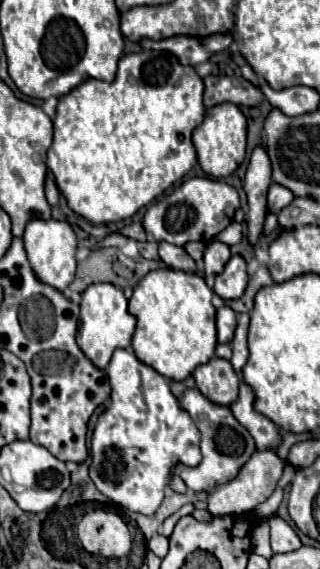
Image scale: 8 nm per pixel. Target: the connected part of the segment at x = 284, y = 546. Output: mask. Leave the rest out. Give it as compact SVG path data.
M278 515L270 519L270 527L272 527L272 551L274 553L290 553L302 545L296 531Z

